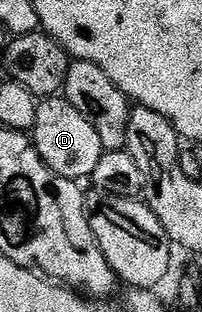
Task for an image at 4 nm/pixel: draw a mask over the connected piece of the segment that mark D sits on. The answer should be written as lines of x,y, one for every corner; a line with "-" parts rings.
63,95
45,97
39,102
30,136
46,167
75,182
79,182
80,177
91,178
94,167
98,167
98,159
106,152
102,139
98,139
98,131
94,131
94,123
90,123
90,119

